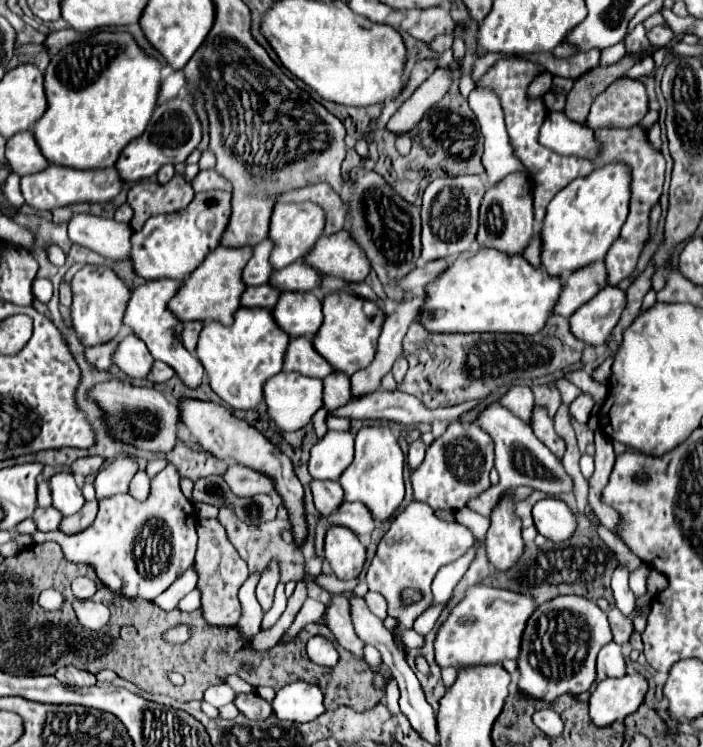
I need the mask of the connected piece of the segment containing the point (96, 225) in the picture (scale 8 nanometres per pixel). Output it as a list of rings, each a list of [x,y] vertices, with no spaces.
[[[74,214],[68,220],[68,238],[110,262],[130,262],[130,236],[128,224],[92,214]]]

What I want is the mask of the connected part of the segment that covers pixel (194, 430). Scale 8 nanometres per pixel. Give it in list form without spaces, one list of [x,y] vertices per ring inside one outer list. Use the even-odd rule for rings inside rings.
[[[182,398],[180,400],[180,422],[190,430],[190,434],[198,440],[198,444],[214,454],[216,458],[226,458],[230,456],[242,466],[254,468],[266,476],[270,476],[276,482],[276,490],[284,500],[284,506],[288,508],[290,522],[294,526],[294,538],[296,544],[304,542],[306,536],[306,520],[304,520],[304,490],[300,480],[296,478],[292,470],[292,462],[288,456],[284,456],[274,444],[270,444],[254,426],[250,426],[244,420],[234,418],[224,406],[214,404],[214,402],[202,402],[202,400],[192,400],[192,398]]]

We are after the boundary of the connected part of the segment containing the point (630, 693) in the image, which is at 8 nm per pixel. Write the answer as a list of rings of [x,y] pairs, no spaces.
[[[642,674],[608,678],[590,696],[590,716],[596,726],[608,726],[636,712],[644,700],[648,682]]]

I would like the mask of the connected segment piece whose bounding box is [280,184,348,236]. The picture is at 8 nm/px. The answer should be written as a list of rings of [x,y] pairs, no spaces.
[[[316,184],[312,188],[302,188],[300,192],[292,192],[292,196],[280,196],[282,202],[316,202],[326,212],[326,228],[324,236],[340,232],[348,222],[348,204],[332,190],[328,184]]]

